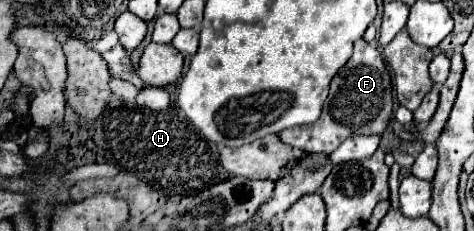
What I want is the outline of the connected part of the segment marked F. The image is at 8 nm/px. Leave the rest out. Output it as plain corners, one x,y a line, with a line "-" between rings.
358,38
354,42
352,58
342,66
342,70
332,78
330,94
324,102
322,114
314,124
286,128
278,138
294,148
304,150
306,154
330,154
336,150
350,134
382,134
392,116
392,82
388,68
380,56
380,50

